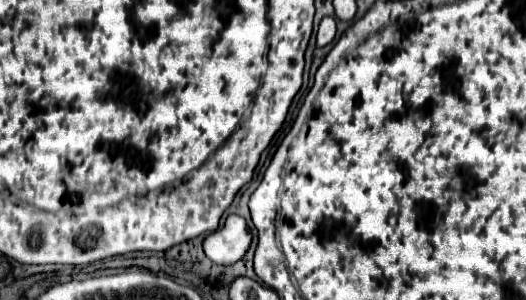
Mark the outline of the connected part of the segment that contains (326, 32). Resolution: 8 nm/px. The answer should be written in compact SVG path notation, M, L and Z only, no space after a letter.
M323 18L317 30L317 46L327 46L335 38L335 20L333 18Z

